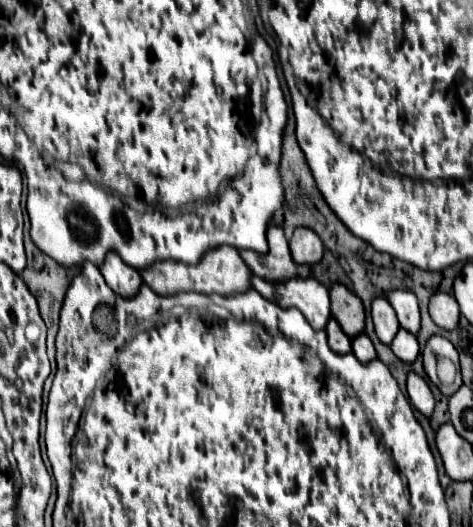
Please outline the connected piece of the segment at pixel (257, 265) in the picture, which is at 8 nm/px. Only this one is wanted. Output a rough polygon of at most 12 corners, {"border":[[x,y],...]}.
{"border":[[269,224],[269,252],[241,252],[255,276],[275,284],[307,278],[281,226]]}

